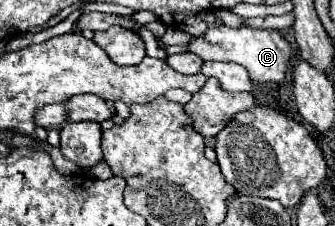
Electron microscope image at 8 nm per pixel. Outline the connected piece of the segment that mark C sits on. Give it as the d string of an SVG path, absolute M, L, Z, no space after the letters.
M211 26L205 36L193 38L189 42L191 52L195 52L203 60L215 62L235 62L247 68L253 82L275 82L283 84L289 68L289 60L293 54L291 44L277 32L269 28L227 28L227 26Z

